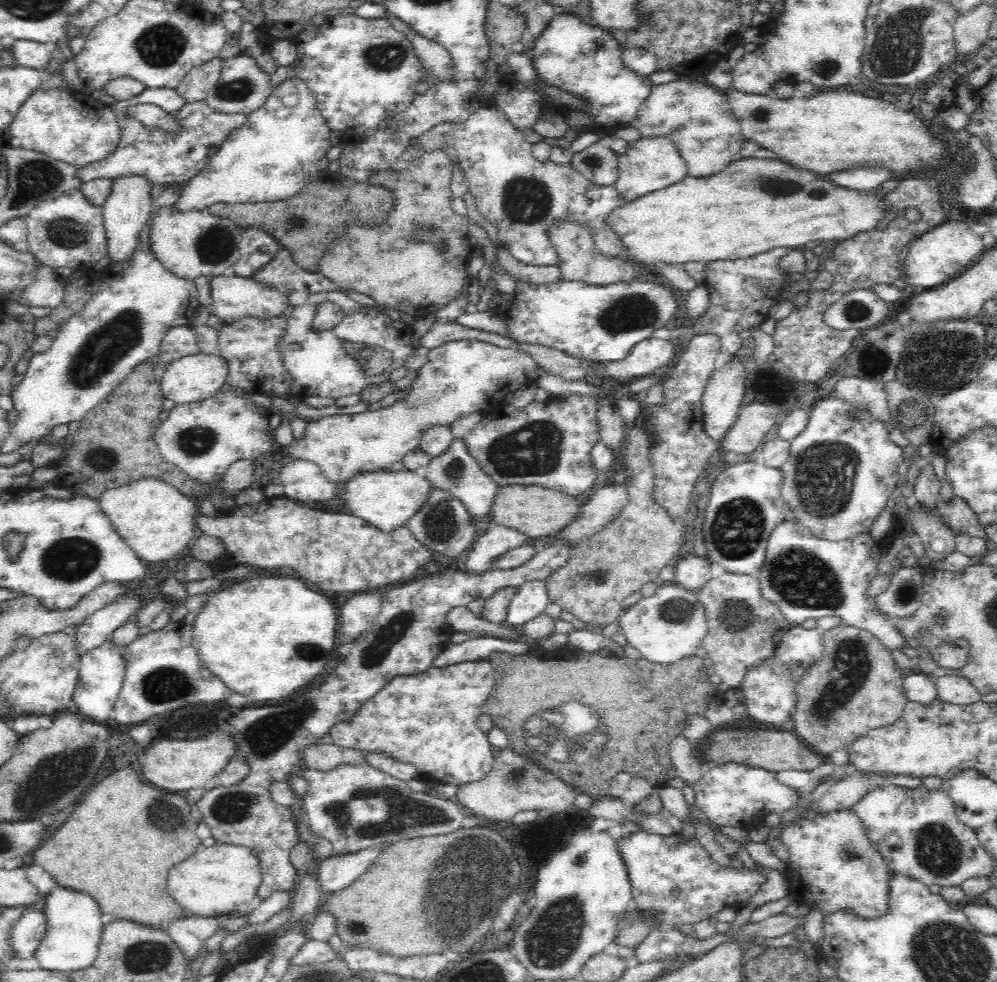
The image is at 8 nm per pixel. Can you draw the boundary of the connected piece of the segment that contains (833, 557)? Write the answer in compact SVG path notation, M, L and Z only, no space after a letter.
M796 521L782 522L770 534L759 580L762 596L775 602L794 626L808 618L838 616L845 625L867 630L890 651L898 650L906 644L906 639L900 637L892 620L872 607L873 599L866 597L868 582L876 575L876 559L869 558L869 551L872 546L878 546L878 541L870 533L849 541L816 538Z

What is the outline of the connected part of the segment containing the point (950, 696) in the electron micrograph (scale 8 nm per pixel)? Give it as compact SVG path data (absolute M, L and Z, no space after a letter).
M959 674L940 676L934 682L934 689L936 689L936 700L952 705L971 705L981 698L976 687Z

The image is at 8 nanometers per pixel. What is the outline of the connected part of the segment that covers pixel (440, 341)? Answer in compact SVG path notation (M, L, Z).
M438 320L432 322L430 329L422 338L421 343L423 346L426 346L426 348L433 349L437 346L442 346L447 342L468 338L475 338L476 340L481 339L484 342L489 342L496 346L513 346L514 348L518 348L516 341L512 341L512 339L502 337L498 334L488 334L488 332L472 330L472 328L466 328L457 322L442 323Z

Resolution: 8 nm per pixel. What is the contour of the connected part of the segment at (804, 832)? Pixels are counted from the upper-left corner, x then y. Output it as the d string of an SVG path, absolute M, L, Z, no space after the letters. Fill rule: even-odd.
M852 808L836 811L817 817L804 817L801 812L795 823L780 830L779 838L789 848L787 861L787 886L794 902L804 904L810 911L818 910L824 917L836 912L850 912L863 920L876 920L888 914L890 910L890 872L884 857L872 845L866 835L862 821Z

